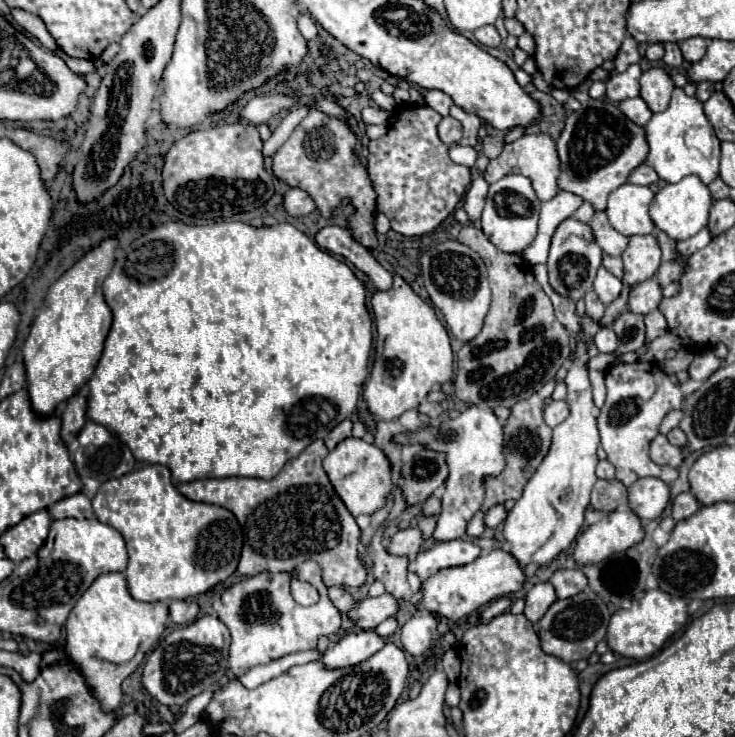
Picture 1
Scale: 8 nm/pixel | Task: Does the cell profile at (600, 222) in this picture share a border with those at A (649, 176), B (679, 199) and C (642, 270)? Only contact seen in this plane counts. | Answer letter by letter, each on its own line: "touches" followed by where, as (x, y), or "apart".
A: apart
B: apart
C: touches (626, 247)

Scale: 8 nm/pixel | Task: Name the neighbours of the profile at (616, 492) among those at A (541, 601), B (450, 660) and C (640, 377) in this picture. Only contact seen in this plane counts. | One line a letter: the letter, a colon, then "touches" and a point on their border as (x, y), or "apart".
A: apart
B: apart
C: touches (620, 482)

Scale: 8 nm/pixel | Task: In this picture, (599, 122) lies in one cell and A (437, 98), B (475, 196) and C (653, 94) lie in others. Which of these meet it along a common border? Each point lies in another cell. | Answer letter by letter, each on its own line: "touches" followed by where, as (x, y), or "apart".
A: apart
B: apart
C: apart

